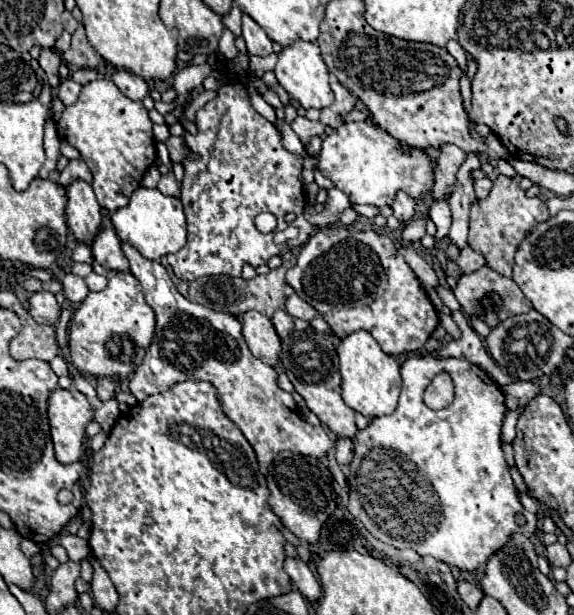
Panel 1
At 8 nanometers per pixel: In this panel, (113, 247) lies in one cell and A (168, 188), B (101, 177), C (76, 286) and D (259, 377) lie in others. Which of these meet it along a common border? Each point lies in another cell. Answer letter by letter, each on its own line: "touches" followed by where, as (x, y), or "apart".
A: apart
B: apart
C: apart
D: touches (123, 255)

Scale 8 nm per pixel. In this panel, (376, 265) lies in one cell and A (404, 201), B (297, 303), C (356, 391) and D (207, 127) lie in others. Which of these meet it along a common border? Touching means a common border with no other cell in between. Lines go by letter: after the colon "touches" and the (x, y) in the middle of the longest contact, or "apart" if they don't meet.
A: apart
B: touches (308, 303)
C: touches (372, 336)
D: touches (308, 239)

